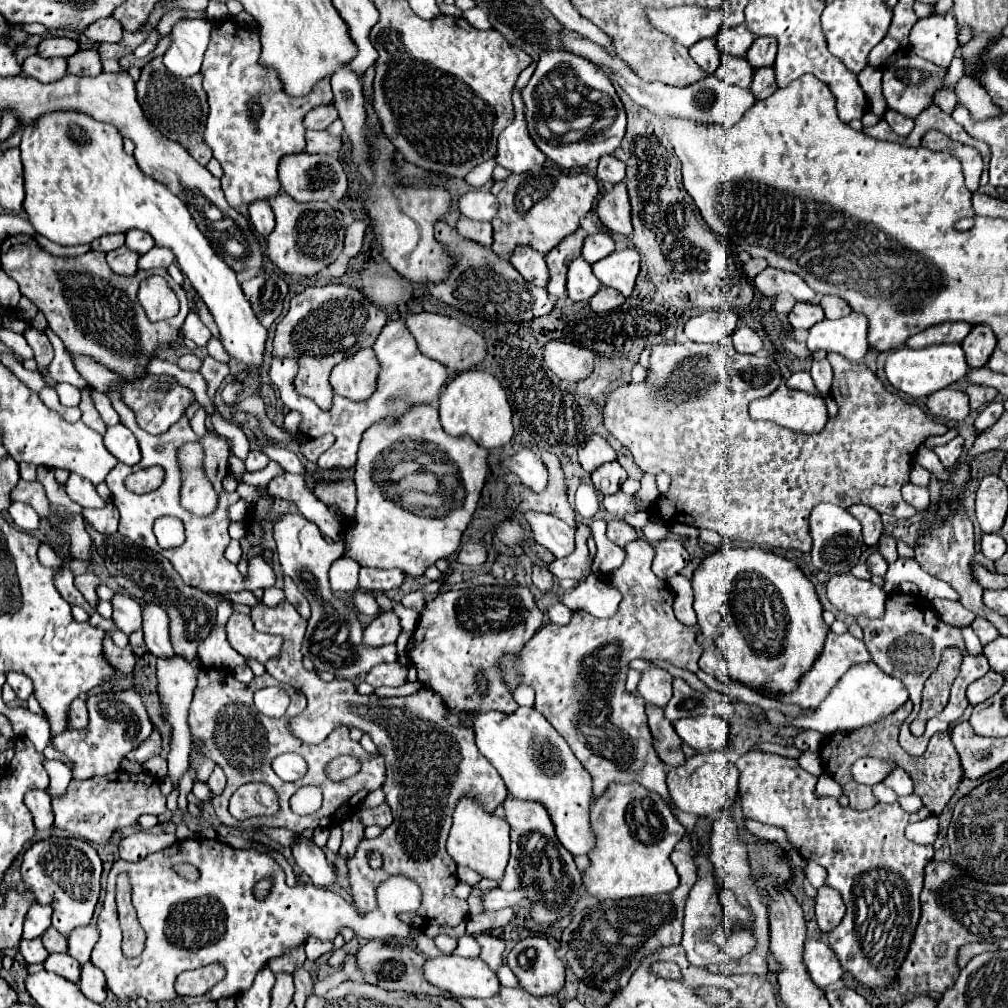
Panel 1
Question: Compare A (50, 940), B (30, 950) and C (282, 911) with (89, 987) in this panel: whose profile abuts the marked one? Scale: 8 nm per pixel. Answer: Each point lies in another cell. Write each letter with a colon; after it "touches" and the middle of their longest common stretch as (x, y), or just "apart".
A: apart
B: apart
C: touches (103, 973)

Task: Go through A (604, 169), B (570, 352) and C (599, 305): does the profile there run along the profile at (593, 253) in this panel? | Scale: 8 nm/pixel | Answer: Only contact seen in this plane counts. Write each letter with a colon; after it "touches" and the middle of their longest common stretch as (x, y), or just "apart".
A: apart
B: apart
C: apart

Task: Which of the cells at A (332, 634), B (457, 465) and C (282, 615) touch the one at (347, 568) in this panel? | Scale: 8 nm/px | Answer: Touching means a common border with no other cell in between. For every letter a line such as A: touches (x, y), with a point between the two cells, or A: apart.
A: touches (330, 583)
B: touches (354, 560)
C: apart

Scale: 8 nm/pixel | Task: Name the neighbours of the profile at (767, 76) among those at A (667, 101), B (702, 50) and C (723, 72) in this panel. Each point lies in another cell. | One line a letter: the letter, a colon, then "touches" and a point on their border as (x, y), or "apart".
A: touches (752, 93)
B: apart
C: touches (751, 78)

